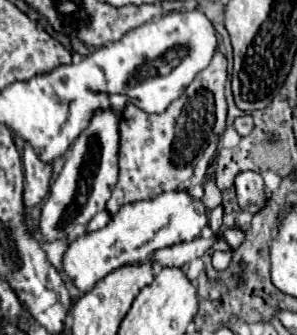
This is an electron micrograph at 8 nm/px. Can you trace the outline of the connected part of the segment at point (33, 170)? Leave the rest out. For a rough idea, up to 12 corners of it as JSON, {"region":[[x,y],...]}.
{"region":[[23,149],[25,213],[49,191],[53,163]]}

